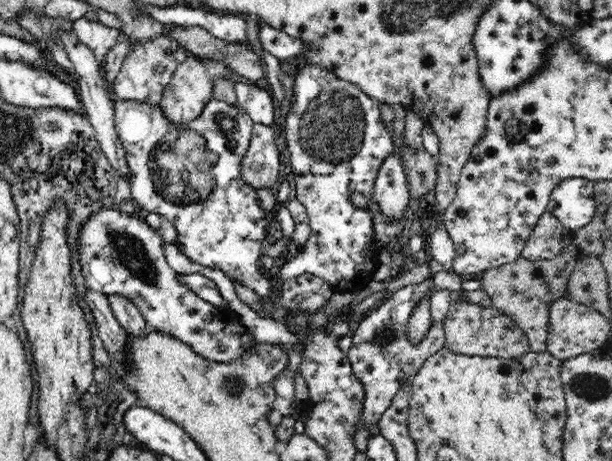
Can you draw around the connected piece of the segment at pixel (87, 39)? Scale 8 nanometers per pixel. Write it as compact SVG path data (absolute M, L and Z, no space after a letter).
M84 17L73 22L73 31L78 40L93 51L101 65L104 64L108 52L112 50L112 45L122 39L122 34L118 29L108 27L100 21L90 21Z

